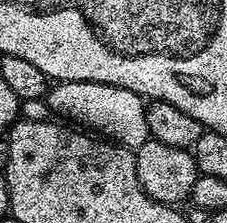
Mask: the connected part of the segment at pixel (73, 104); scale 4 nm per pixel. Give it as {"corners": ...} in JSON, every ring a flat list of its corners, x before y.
{"corners":[[58,82,50,89,47,101,54,115,66,114,70,123,92,132,110,142,118,142,120,146,128,146,136,151,149,141,149,129,147,128,147,102,140,94,131,92,127,88,119,88,111,84,99,84,98,82]]}

